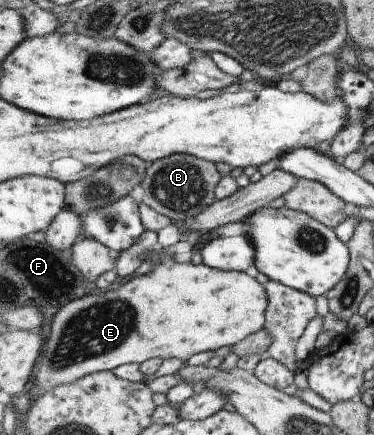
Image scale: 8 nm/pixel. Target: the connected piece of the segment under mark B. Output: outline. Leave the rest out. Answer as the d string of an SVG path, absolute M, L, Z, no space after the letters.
M176 153L148 164L147 172L140 180L143 188L142 200L172 219L174 224L182 226L186 220L195 219L218 200L215 190L221 180L222 174L215 162L196 155Z

